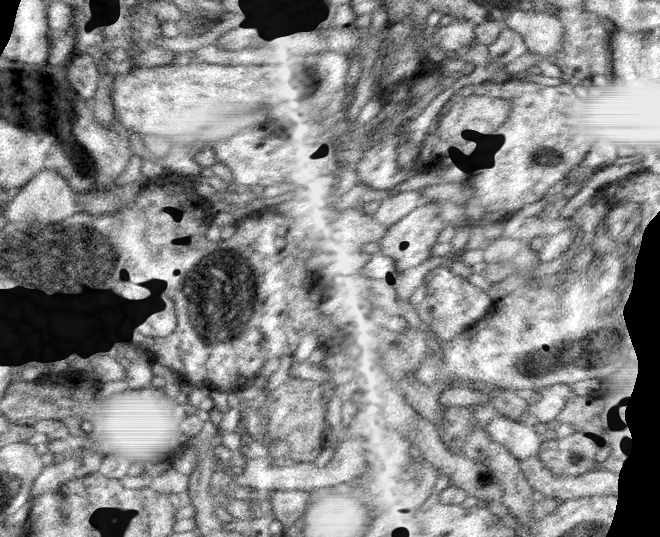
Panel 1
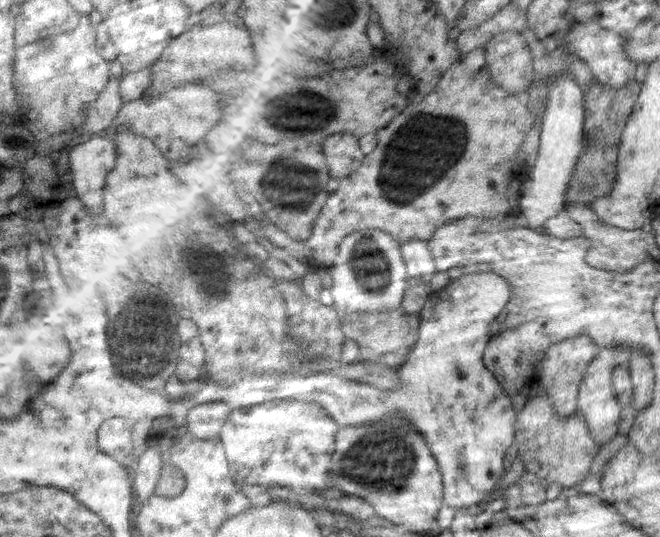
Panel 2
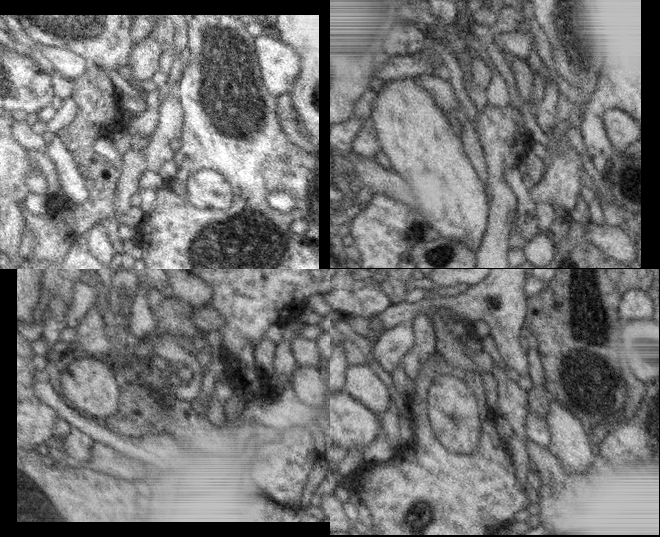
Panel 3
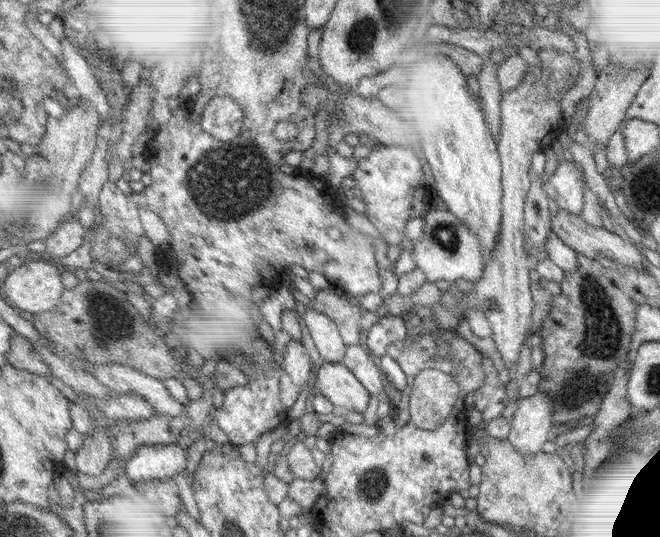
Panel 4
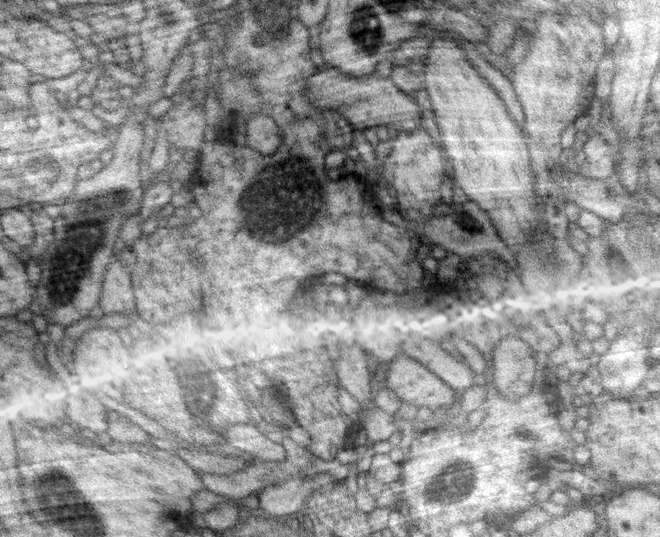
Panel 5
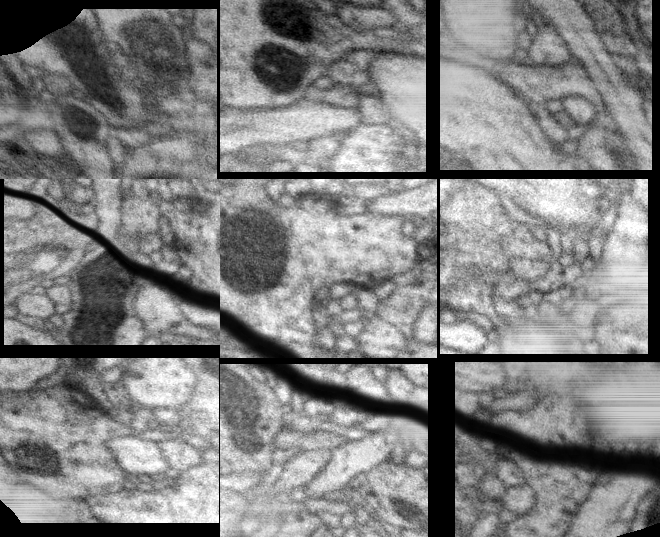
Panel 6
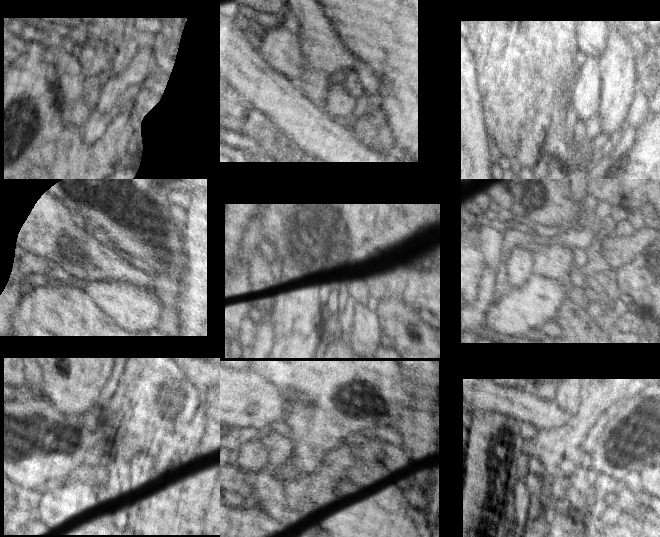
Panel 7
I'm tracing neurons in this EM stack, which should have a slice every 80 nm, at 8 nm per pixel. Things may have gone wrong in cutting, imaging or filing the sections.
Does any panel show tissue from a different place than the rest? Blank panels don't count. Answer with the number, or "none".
2

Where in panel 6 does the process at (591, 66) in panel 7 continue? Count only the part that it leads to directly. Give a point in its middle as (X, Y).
(460, 335)

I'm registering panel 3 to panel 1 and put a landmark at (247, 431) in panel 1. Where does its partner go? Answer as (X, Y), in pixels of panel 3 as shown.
(139, 276)

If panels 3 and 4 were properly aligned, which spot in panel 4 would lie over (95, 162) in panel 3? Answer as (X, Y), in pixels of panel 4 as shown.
(107, 65)

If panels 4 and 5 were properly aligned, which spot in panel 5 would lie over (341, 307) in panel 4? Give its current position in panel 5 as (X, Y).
(378, 308)

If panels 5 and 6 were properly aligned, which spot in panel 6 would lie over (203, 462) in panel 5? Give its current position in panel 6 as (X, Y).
(243, 479)

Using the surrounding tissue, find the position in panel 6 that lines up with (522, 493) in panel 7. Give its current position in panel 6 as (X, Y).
(176, 189)

